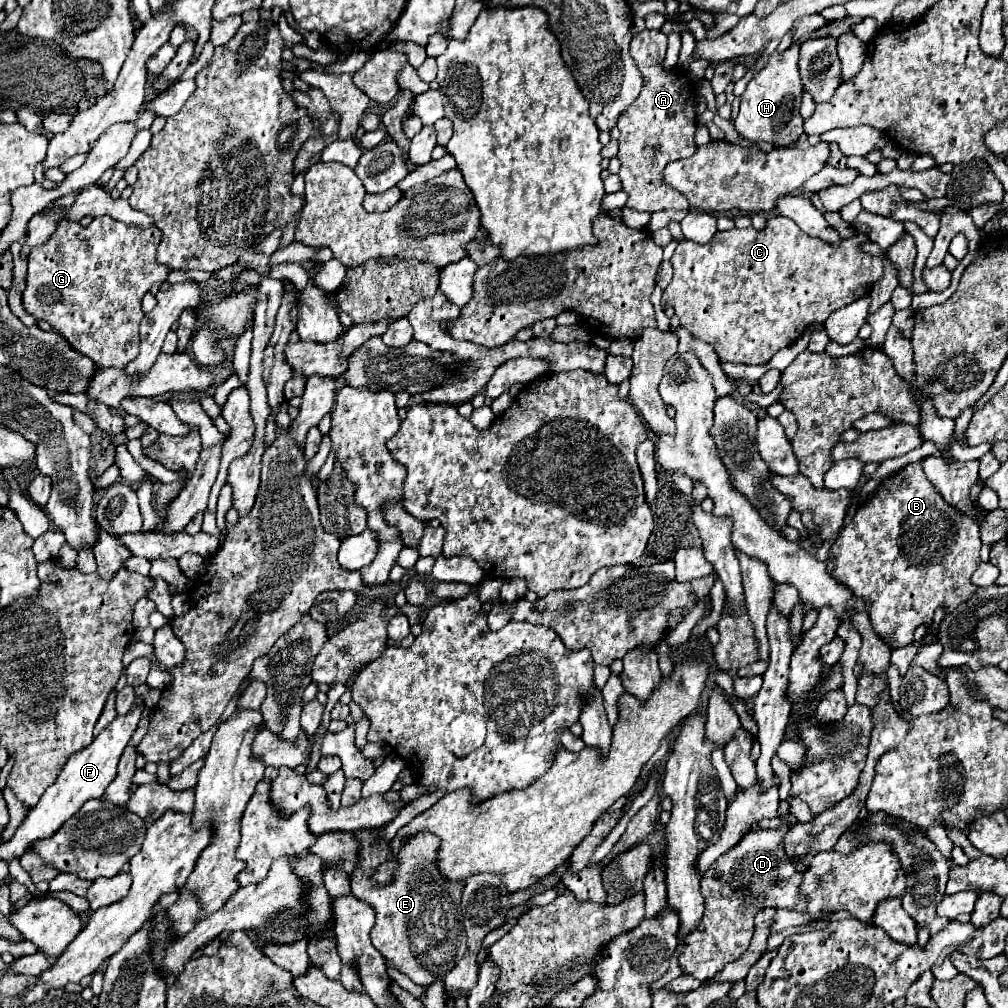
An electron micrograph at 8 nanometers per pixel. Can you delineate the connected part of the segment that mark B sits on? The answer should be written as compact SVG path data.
M914 462L914 464L908 464L906 468L902 468L900 472L888 476L884 482L880 482L878 490L874 492L874 496L866 502L862 502L852 518L852 522L848 526L844 526L844 530L840 532L840 536L836 538L836 542L832 544L830 552L832 552L832 562L834 562L834 568L832 568L832 576L836 580L840 580L842 584L846 584L856 596L862 596L866 600L872 602L872 608L870 608L870 618L872 618L872 626L876 630L876 634L880 638L884 638L886 642L890 642L894 648L900 648L900 646L908 646L914 638L914 630L918 626L926 626L926 632L932 634L932 614L936 612L936 608L946 608L948 614L952 610L956 610L956 606L960 606L962 602L968 602L968 598L972 598L972 594L976 594L978 586L972 584L972 574L974 570L978 568L980 564L980 546L982 546L982 540L980 540L980 532L978 532L978 522L974 518L966 518L964 514L960 514L956 508L952 508L948 502L944 502L944 498L934 490L934 486L930 486L928 478L924 476L924 470L920 468L920 462Z

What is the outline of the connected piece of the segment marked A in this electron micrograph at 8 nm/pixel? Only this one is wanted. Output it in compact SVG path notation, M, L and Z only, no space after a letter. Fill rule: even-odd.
M642 30L634 34L630 42L630 54L636 60L636 66L644 78L642 90L618 118L620 130L620 182L622 190L628 194L626 208L638 212L660 212L660 210L688 210L688 200L674 188L662 182L662 170L668 162L686 158L696 150L694 144L694 130L696 130L696 84L688 74L680 72L666 72L662 68L662 60L666 54L666 34L660 30ZM690 86L690 96L688 96Z

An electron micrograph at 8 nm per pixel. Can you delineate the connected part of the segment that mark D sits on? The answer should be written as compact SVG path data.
M774 830L748 832L730 852L720 856L704 872L702 896L706 910L700 926L686 938L686 950L678 958L684 974L704 982L728 962L740 958L752 940L754 914L758 910L768 906L784 910L806 908L806 900L798 896L806 868L802 864L792 864L792 860L784 856L782 836L782 832Z

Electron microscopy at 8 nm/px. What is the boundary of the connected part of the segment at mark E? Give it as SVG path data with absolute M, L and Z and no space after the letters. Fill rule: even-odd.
M372 832L362 838L360 866L352 876L352 894L374 908L376 924L370 932L374 948L394 964L396 970L406 974L418 986L430 986L438 978L444 978L466 952L466 934L460 916L460 896L463 884L444 880L434 866L438 838L432 834L418 834L408 840L400 850L400 866L394 874L394 882L388 886L374 886L368 878L388 858L390 846L374 848L378 840Z

